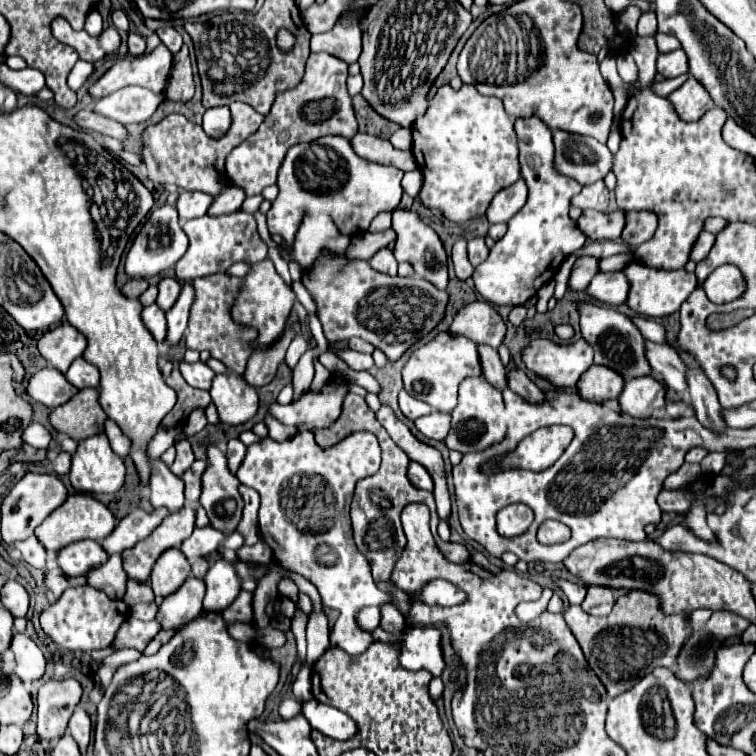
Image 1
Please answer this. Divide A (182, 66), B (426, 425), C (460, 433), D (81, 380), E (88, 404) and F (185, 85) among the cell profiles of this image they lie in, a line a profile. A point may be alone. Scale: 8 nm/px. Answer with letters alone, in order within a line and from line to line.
A F
B
C
D
E

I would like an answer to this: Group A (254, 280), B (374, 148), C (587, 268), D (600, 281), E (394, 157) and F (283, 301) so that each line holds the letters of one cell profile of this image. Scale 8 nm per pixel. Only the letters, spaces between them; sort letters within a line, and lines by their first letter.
A F
B E
C
D

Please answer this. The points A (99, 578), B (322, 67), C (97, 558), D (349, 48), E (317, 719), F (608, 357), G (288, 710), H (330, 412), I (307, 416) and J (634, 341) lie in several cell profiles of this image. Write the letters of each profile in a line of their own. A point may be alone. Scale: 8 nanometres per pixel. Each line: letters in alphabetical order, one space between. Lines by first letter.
A
B
C
D
E
F J
G
H I

